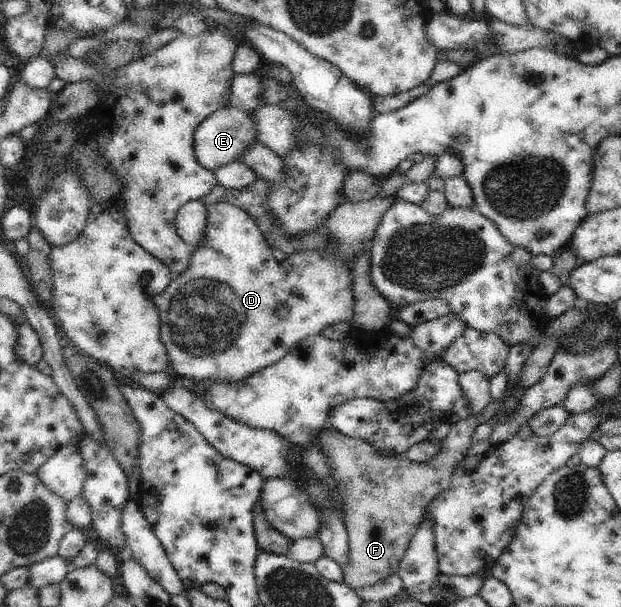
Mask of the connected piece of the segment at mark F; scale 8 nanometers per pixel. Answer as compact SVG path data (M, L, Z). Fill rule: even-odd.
M505 394L503 400L489 402L481 414L453 423L447 438L441 441L439 452L429 462L421 462L421 464L411 462L405 456L397 458L391 455L385 456L378 453L377 449L367 442L347 437L337 430L331 428L322 430L318 435L318 446L321 446L321 452L329 460L331 476L339 484L339 496L343 500L342 518L348 534L349 562L342 567L343 583L352 590L359 590L359 588L374 587L385 578L398 573L399 562L407 553L411 540L419 530L419 524L424 520L425 508L433 498L437 498L441 492L449 488L453 470L465 459L466 453L472 446L471 438L475 430L481 424L491 420L501 410L507 398L509 396Z

